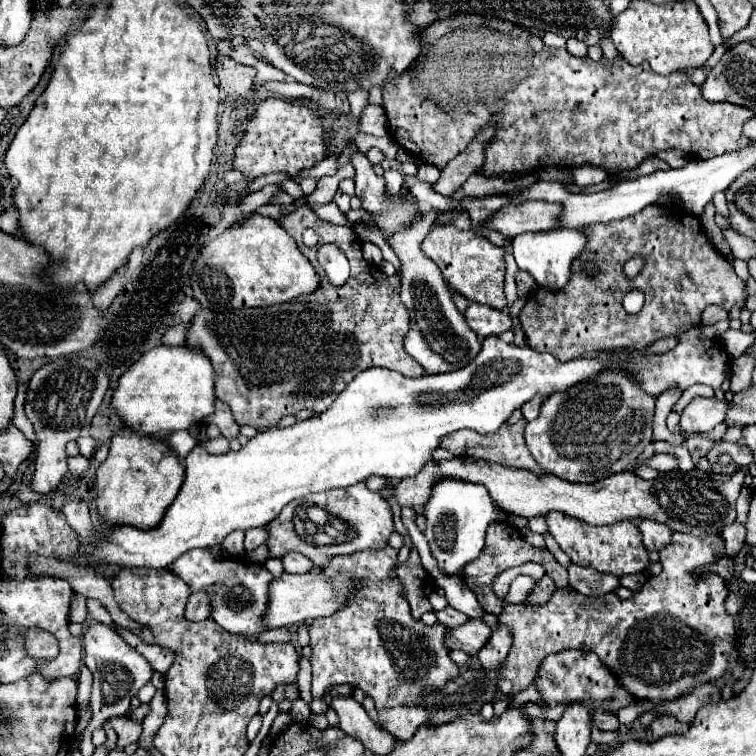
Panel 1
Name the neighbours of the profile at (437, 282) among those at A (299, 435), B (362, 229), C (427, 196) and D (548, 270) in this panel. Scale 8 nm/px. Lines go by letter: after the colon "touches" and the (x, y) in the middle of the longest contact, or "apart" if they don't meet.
A: touches (460, 367)
B: touches (394, 252)
C: touches (431, 208)
D: apart

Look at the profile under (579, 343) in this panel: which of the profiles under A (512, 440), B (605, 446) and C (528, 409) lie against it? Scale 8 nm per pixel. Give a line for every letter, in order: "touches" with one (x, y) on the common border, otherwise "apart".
A: apart
B: apart
C: apart

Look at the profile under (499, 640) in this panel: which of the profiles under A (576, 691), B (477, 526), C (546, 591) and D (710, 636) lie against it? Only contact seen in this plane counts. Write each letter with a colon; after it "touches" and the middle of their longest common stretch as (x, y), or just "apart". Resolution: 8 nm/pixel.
A: apart
B: apart
C: apart
D: touches (511, 642)

